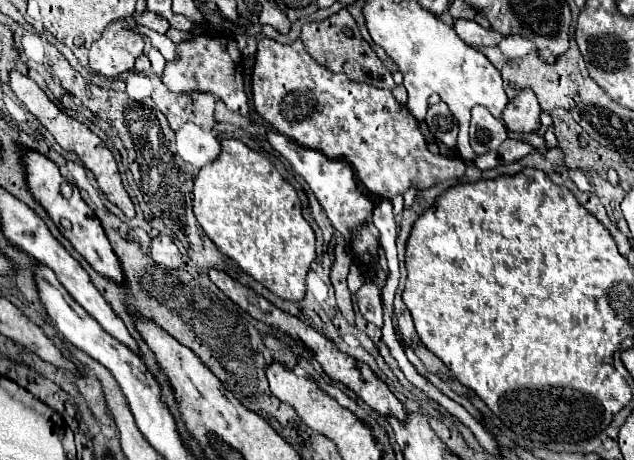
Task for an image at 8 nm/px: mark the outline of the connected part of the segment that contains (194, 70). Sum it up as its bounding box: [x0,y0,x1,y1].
[162,34,248,116]

